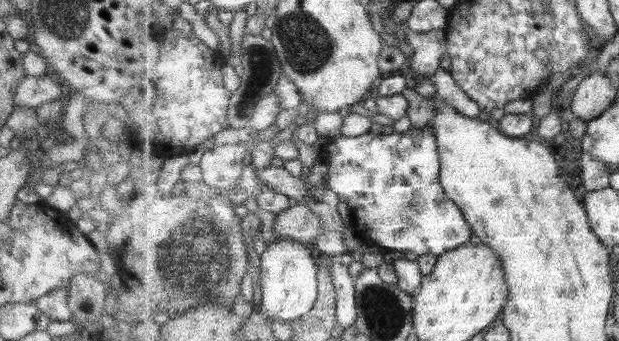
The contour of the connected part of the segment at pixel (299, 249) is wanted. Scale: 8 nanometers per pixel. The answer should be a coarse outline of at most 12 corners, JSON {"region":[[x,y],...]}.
{"region":[[276,235],[260,262],[266,317],[293,323],[318,299],[305,243]]}

